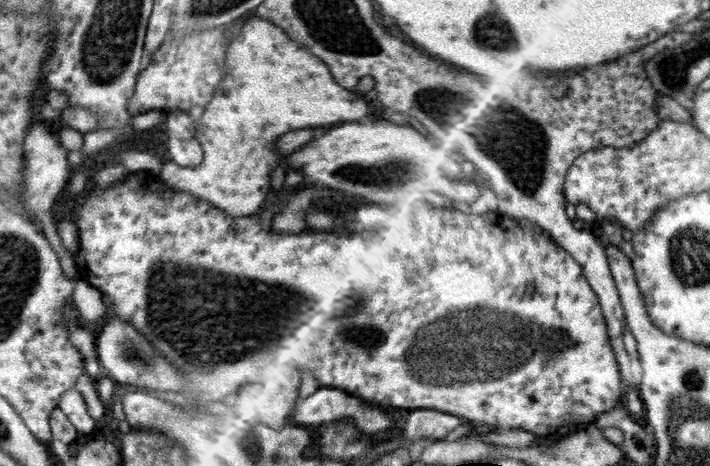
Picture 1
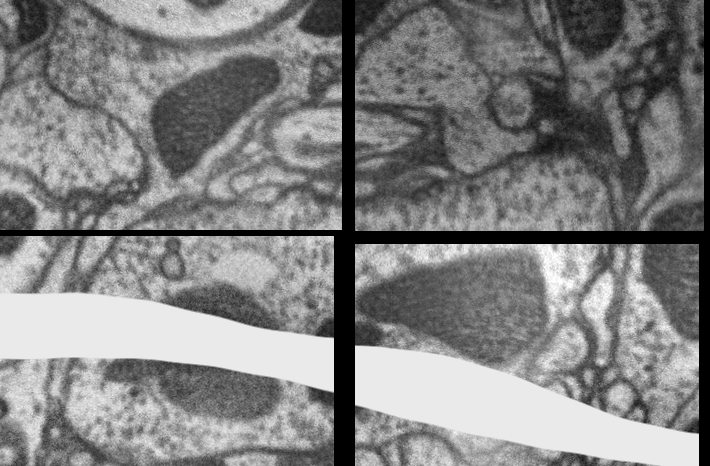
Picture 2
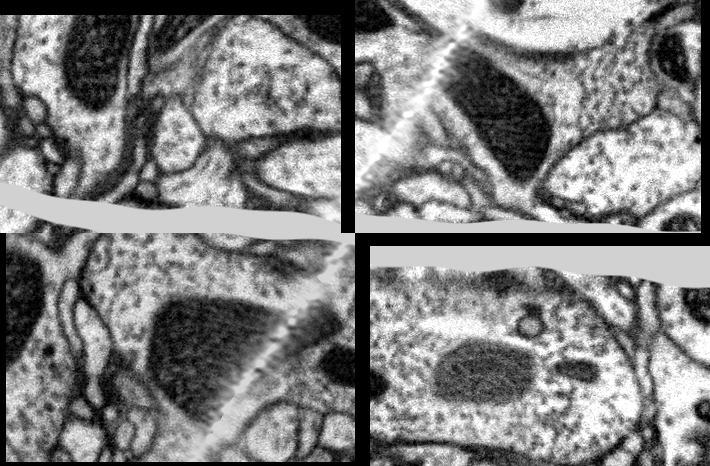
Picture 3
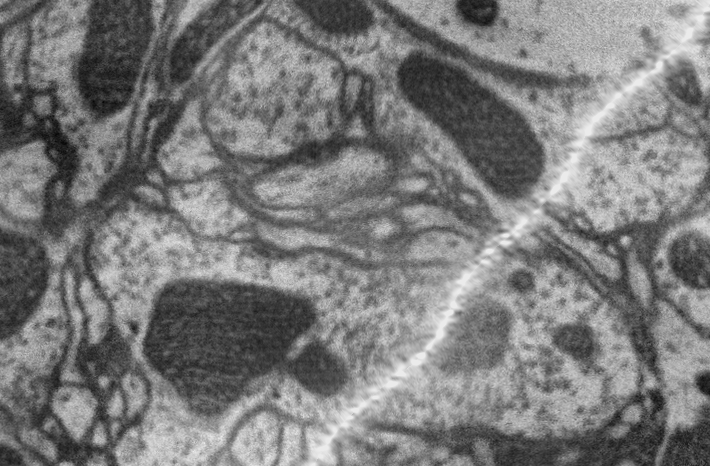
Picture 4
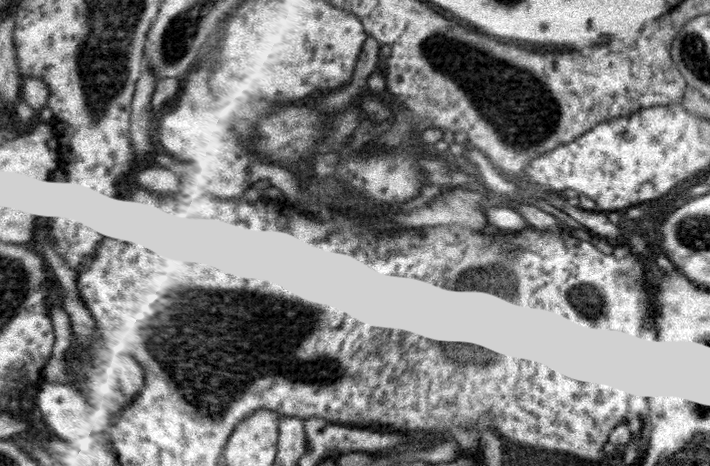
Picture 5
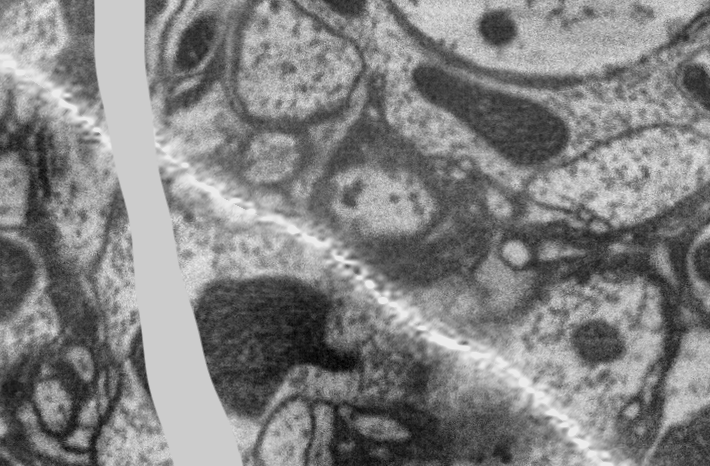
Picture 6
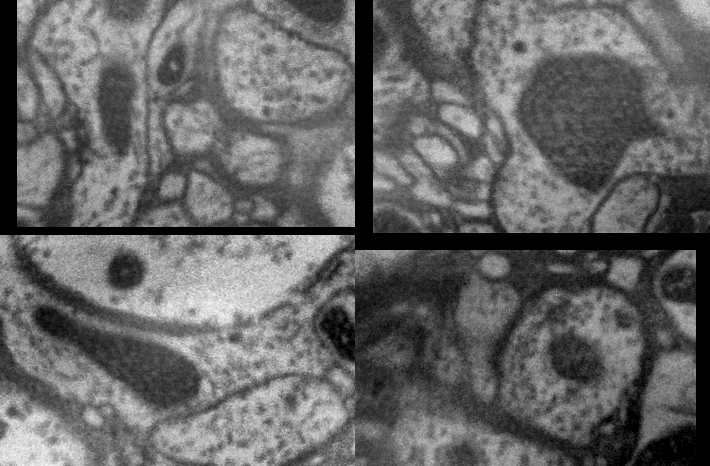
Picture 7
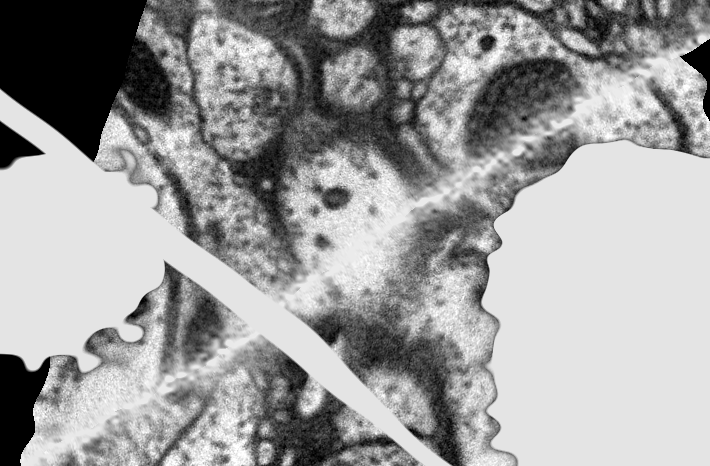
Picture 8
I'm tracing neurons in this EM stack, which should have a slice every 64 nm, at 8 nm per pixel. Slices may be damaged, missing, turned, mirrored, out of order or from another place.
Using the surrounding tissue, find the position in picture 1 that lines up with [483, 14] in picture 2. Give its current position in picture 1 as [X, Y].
[201, 33]

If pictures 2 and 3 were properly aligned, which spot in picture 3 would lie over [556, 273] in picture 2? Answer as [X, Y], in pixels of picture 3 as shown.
[137, 307]

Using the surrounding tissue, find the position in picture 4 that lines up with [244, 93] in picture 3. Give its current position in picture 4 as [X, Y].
[261, 111]

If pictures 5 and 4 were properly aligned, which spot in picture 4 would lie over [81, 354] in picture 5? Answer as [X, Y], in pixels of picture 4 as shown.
[91, 347]

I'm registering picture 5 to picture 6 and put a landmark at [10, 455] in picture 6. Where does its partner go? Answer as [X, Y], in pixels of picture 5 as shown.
[17, 455]

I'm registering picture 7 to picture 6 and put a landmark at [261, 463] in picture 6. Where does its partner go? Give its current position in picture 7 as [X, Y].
[601, 228]

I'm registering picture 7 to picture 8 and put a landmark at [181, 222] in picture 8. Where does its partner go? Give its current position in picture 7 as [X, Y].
[53, 283]

